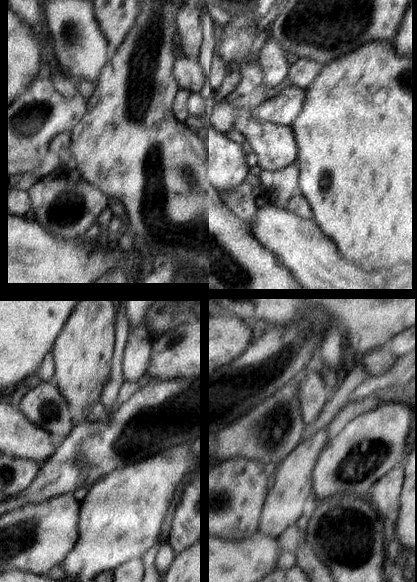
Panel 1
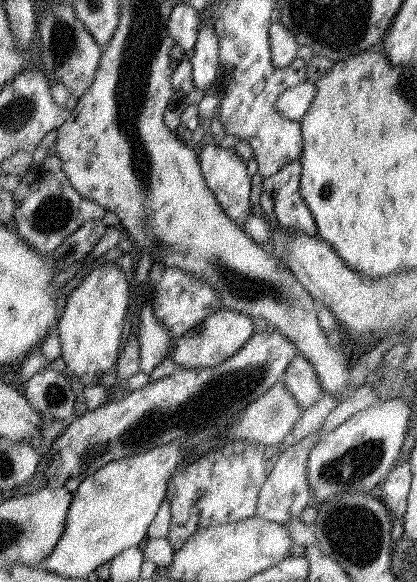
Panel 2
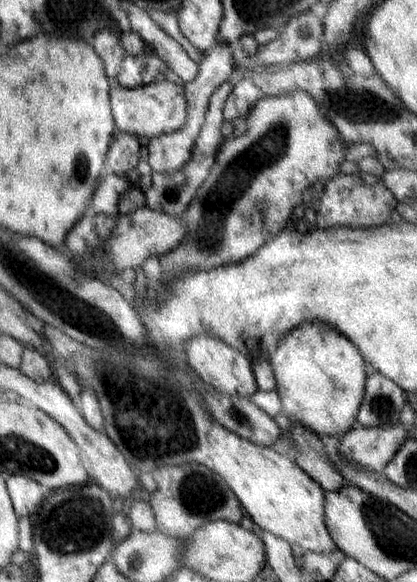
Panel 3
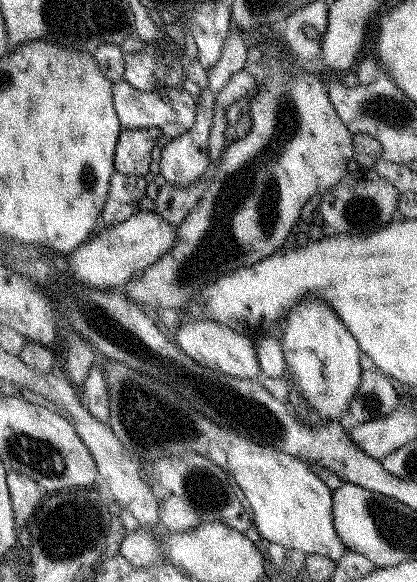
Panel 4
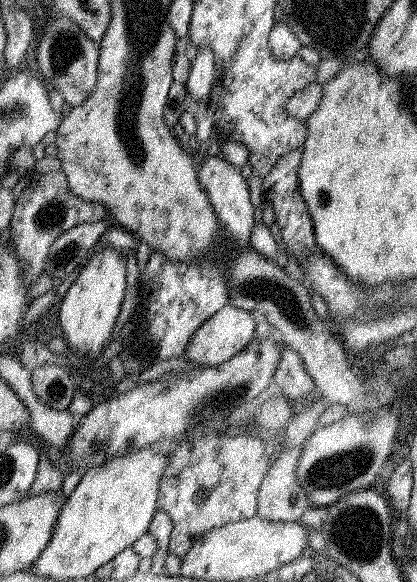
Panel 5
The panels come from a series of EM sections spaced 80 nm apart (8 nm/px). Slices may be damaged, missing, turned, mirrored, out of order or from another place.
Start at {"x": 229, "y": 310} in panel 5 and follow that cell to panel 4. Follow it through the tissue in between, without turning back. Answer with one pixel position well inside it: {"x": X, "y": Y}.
{"x": 217, "y": 348}

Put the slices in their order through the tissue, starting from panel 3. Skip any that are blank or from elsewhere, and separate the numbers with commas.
3, 4, 1, 2, 5

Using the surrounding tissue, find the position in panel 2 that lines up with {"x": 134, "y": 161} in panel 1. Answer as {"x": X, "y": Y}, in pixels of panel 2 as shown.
{"x": 126, "y": 172}

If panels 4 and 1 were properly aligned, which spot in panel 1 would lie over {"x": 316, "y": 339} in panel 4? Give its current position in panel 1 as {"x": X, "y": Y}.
{"x": 90, "y": 349}

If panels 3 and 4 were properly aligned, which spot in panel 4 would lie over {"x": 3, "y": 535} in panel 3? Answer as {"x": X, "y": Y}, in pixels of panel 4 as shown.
{"x": 4, "y": 536}

